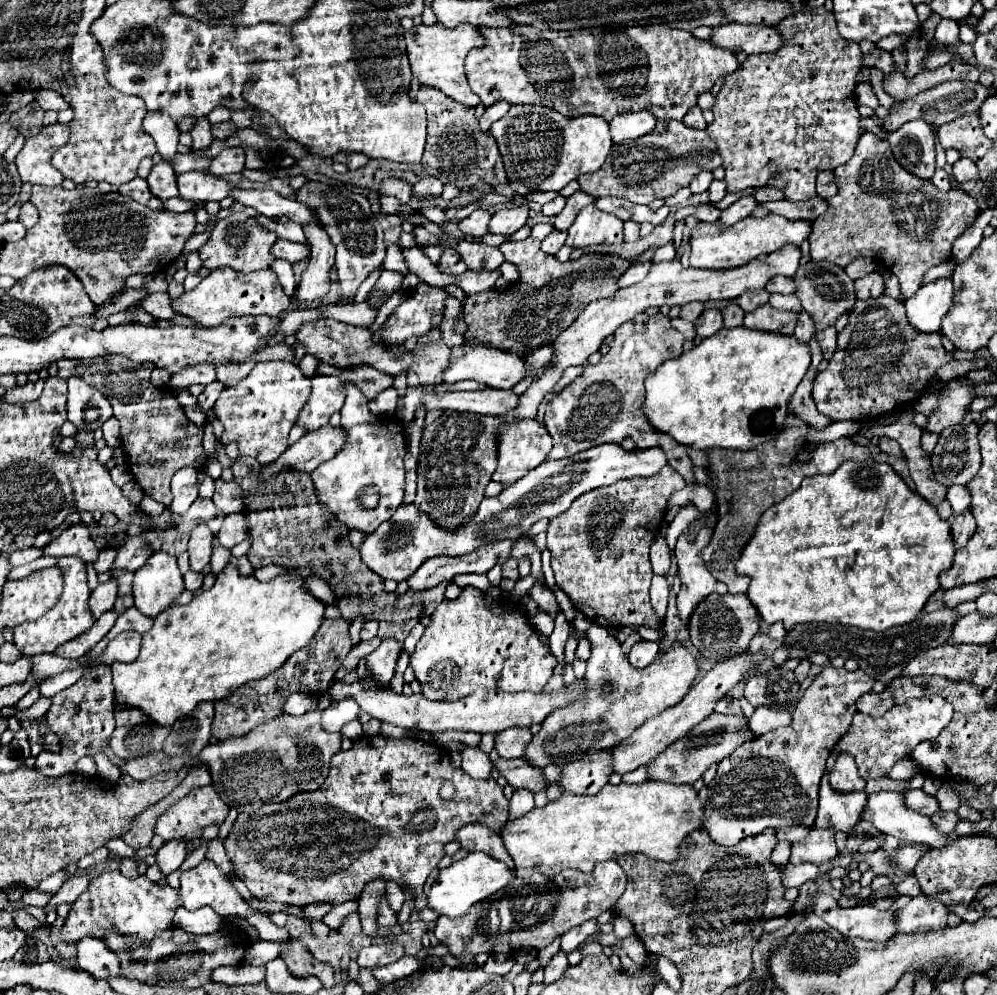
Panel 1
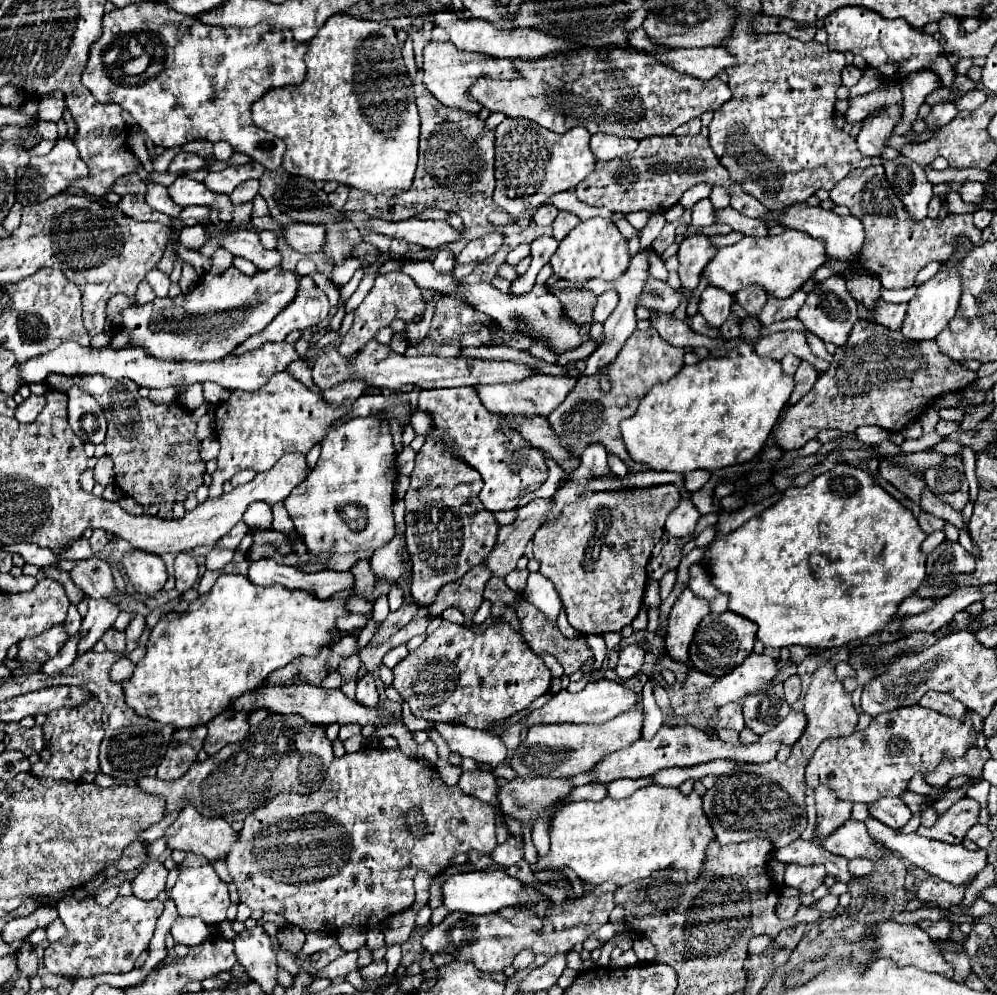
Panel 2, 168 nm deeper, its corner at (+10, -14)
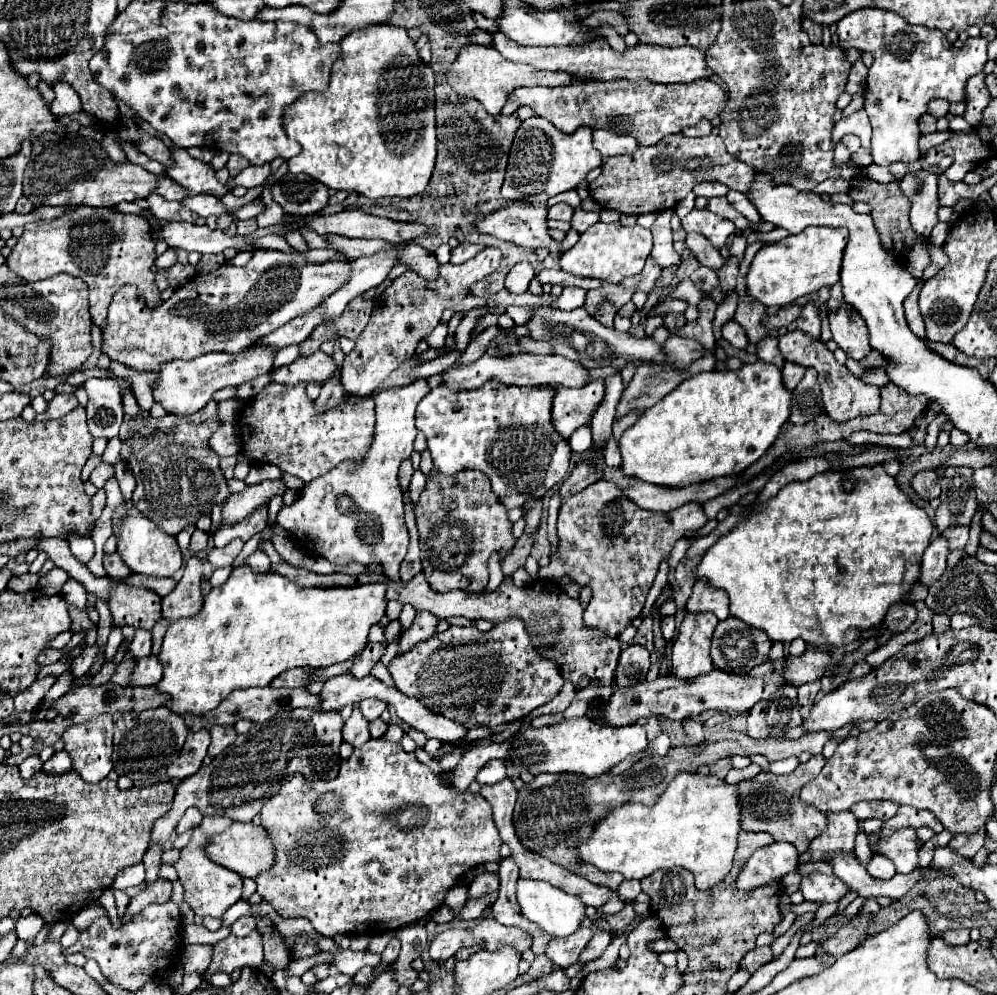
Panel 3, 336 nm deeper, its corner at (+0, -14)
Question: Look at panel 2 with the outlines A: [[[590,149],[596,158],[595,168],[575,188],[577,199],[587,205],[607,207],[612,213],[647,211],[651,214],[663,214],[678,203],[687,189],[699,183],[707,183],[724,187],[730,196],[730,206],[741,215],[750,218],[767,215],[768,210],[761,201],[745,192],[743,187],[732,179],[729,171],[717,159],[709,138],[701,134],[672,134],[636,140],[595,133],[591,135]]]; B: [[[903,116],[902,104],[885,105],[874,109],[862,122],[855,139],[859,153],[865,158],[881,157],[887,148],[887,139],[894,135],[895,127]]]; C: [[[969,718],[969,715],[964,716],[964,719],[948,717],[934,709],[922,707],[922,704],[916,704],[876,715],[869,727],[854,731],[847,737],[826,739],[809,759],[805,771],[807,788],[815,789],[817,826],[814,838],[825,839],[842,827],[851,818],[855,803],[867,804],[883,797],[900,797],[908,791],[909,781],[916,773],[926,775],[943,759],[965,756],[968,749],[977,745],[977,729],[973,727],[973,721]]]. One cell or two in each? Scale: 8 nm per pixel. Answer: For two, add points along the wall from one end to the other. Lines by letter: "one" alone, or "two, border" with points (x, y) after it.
A: two, border (639, 140), (635, 149), (631, 152), (608, 160), (596, 160)
B: one
C: two, border (815, 789), (821, 783), (825, 784), (840, 799), (849, 800), (853, 804)

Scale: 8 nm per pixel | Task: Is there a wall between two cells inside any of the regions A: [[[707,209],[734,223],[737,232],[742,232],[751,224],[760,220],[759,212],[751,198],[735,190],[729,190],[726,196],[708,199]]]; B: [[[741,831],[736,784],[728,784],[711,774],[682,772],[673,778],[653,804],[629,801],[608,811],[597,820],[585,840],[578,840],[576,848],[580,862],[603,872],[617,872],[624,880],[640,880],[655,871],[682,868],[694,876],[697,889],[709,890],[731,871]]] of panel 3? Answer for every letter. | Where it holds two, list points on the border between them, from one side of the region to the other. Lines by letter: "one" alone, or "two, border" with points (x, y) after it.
A: two, border (726, 196), (726, 200), (752, 223)
B: one

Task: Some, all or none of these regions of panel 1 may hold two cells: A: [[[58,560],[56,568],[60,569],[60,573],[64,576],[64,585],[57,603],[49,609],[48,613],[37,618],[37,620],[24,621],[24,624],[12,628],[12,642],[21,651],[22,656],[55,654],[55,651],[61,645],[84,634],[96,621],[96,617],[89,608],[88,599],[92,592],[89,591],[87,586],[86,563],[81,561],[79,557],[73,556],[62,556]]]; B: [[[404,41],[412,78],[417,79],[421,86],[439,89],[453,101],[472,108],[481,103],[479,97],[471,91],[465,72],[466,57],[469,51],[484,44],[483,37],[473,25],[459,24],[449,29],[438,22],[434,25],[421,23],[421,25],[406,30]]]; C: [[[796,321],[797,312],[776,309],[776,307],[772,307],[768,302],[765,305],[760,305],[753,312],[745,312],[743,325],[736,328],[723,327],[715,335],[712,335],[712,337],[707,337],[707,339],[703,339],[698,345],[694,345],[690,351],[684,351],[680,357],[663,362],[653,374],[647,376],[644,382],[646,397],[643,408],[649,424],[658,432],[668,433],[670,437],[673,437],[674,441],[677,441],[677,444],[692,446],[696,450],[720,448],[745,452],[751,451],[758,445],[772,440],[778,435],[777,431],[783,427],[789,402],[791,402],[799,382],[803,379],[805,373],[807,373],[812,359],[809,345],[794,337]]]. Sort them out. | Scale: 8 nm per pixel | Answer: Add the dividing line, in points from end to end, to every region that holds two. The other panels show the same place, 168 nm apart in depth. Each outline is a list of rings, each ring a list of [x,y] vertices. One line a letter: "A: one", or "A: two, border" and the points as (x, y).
A: one
B: one
C: two, border (743, 325), (762, 331), (779, 332), (782, 335), (793, 336)

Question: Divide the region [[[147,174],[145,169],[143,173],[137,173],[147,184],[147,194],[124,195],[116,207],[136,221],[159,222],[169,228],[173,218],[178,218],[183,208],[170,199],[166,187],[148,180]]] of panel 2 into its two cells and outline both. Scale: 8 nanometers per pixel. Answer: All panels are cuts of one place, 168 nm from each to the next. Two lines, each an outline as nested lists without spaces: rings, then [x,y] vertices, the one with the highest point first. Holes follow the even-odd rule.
[[[143,169],[143,173],[137,173],[140,179],[147,184],[147,194],[144,194],[146,203],[157,212],[164,213],[171,218],[178,218],[183,208],[170,199],[166,187],[148,180],[147,174],[145,169]]]
[[[144,194],[124,195],[116,207],[127,215],[127,217],[136,219],[136,221],[159,222],[167,226],[167,228],[171,227],[173,222],[173,218],[151,208],[151,206],[146,203]]]

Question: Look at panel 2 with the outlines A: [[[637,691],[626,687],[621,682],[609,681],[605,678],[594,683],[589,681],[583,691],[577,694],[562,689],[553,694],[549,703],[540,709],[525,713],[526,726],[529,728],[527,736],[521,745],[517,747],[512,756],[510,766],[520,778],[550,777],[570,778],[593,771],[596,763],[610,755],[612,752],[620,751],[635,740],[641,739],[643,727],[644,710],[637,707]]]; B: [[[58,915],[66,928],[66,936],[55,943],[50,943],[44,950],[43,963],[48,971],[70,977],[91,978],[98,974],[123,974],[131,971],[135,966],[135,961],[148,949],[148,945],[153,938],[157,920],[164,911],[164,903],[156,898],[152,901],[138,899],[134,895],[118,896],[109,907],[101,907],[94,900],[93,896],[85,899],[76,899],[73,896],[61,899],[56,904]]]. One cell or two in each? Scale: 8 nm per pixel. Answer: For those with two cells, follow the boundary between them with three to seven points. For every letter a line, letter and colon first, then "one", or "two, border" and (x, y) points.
A: two, border (636, 706), (632, 706), (599, 724), (543, 722), (534, 724), (529, 728)
B: one

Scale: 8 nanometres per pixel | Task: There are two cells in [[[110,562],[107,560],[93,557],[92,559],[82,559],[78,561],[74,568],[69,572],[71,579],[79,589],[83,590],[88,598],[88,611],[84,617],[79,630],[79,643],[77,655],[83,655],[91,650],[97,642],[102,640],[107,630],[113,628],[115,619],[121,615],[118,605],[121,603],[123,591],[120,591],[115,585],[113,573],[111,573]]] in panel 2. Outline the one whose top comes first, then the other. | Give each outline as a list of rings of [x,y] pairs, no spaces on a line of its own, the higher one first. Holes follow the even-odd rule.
[[[93,557],[78,561],[69,572],[71,579],[87,598],[103,598],[120,605],[123,591],[115,585],[110,562]]]
[[[88,598],[88,611],[79,630],[77,655],[83,655],[102,640],[107,630],[113,628],[115,619],[121,615],[117,604],[109,599]]]

